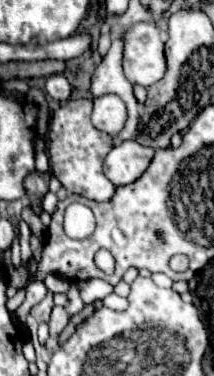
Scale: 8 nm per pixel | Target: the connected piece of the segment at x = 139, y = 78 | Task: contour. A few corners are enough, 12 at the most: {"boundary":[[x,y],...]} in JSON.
{"boundary":[[137,22],[123,32],[123,72],[143,88],[165,74],[159,30]]}

